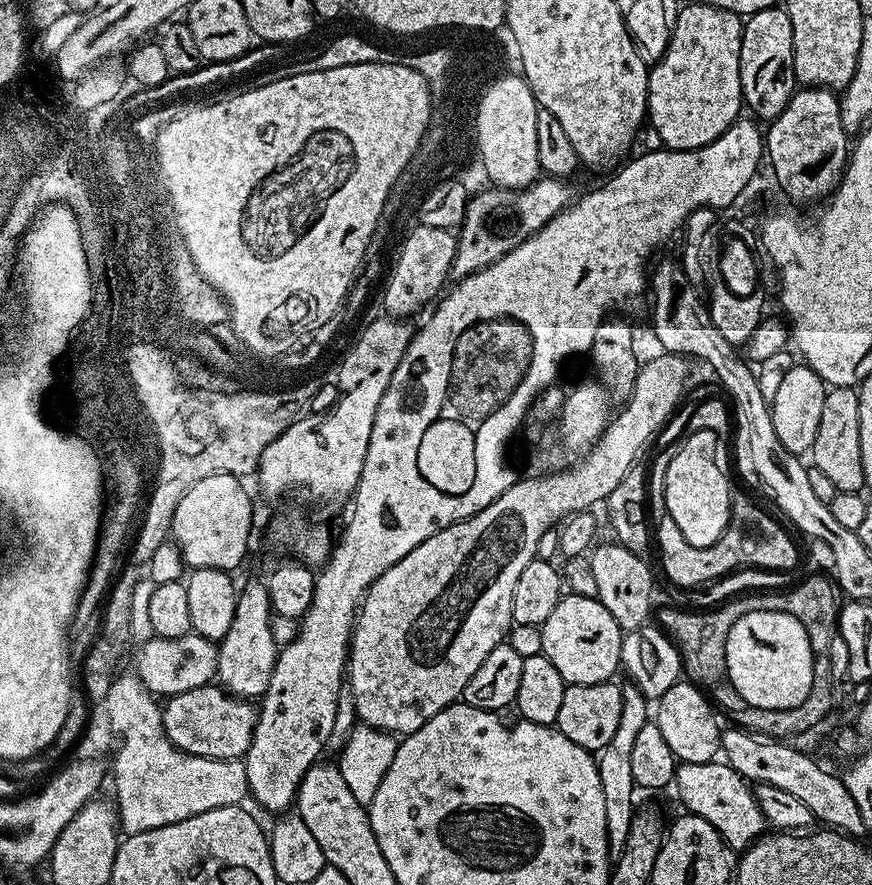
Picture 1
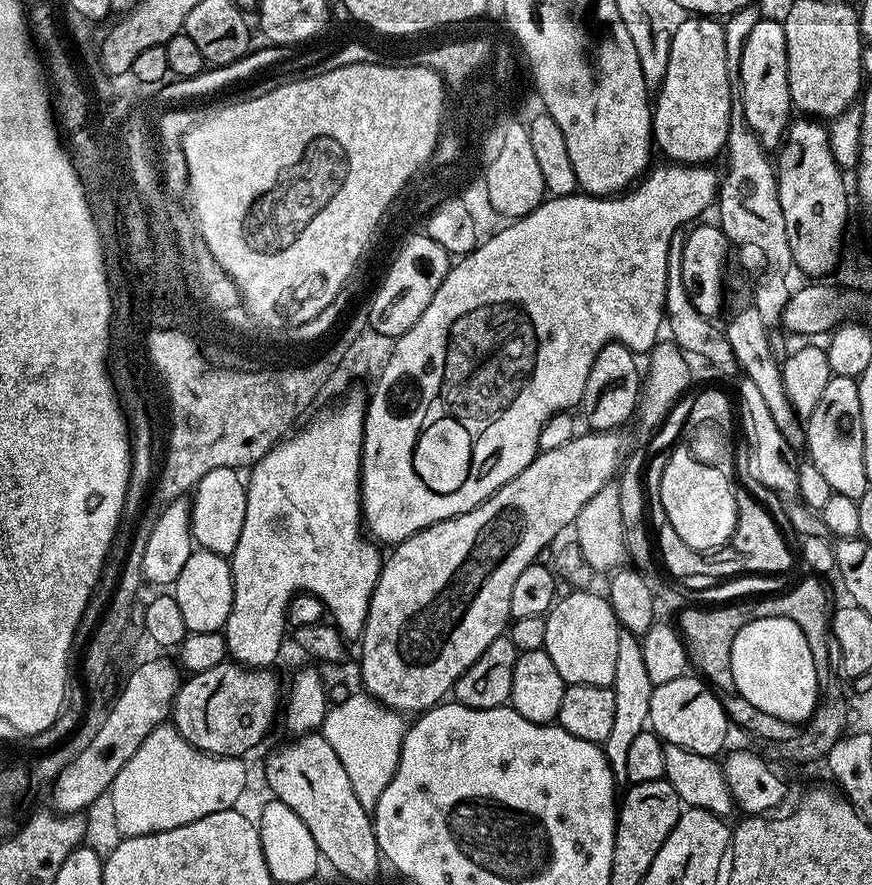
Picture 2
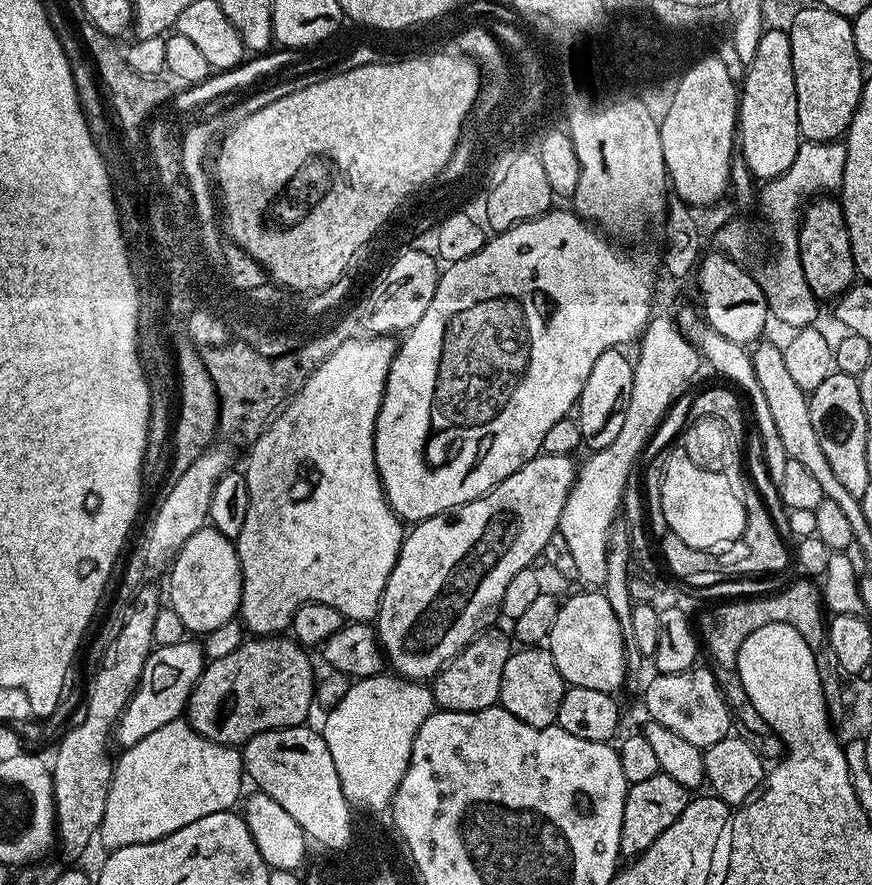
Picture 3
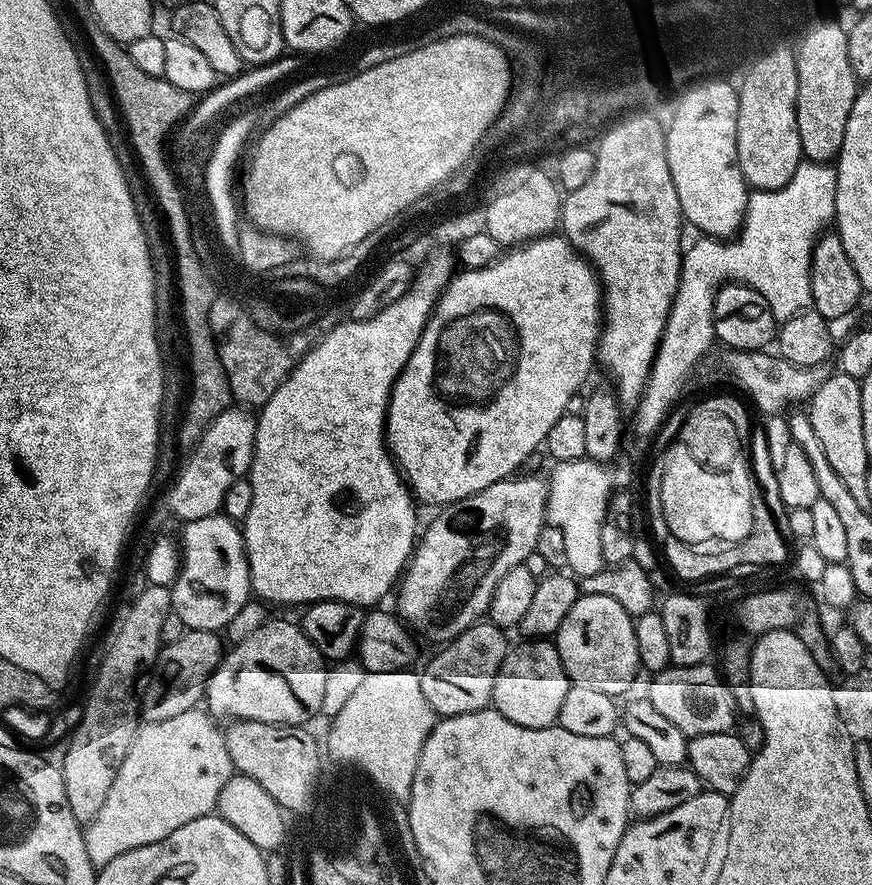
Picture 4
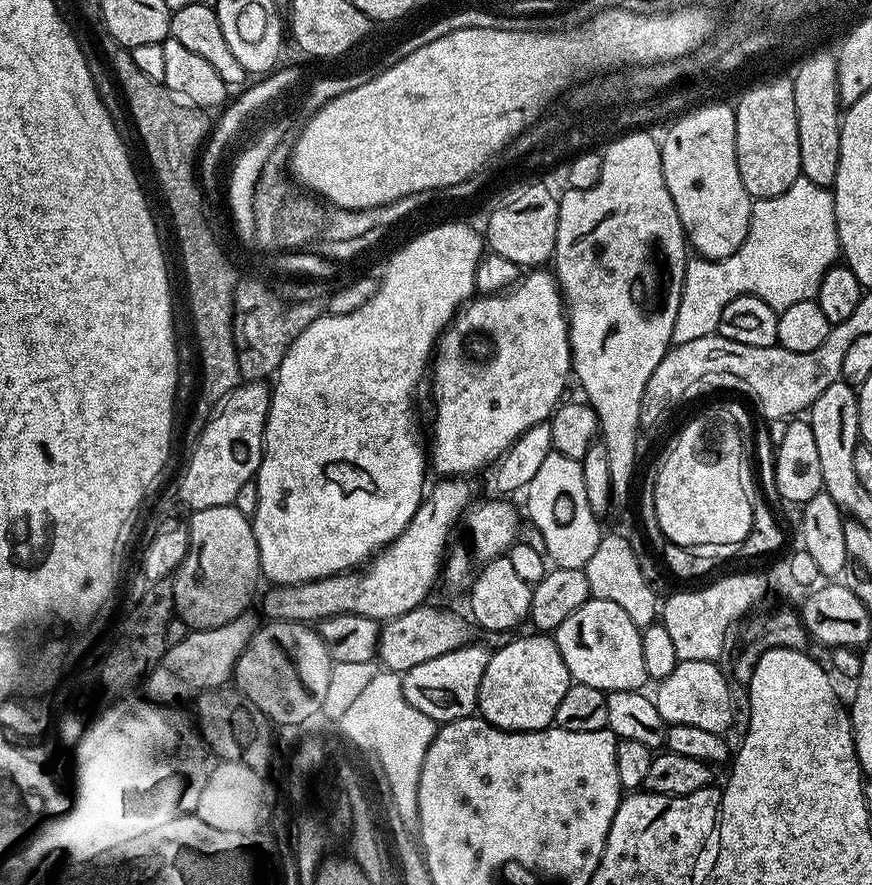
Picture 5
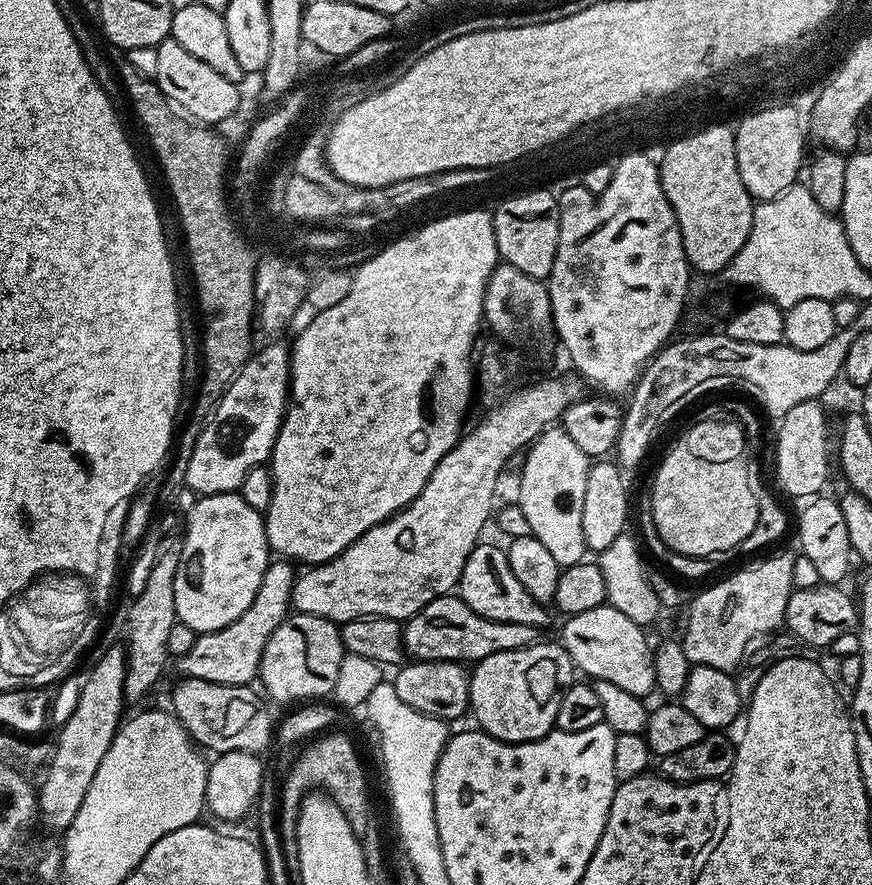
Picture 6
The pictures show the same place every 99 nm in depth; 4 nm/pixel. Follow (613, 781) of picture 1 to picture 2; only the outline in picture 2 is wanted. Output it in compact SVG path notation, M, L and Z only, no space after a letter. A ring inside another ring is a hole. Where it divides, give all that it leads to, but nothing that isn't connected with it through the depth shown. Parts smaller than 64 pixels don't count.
M621 630L618 634L618 659L614 661L614 678L610 685L614 694L614 726L610 729L610 738L602 745L608 765L612 767L612 775L617 781L627 781L626 757L634 738L648 728L650 714L650 694L653 685L650 674L646 674L646 658L642 658L642 643L637 633Z

